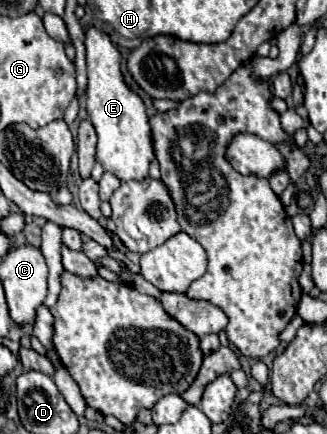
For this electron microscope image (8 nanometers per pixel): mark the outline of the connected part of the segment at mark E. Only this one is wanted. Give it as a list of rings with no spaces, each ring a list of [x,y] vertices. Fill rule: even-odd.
[[[97,26],[85,32],[87,50],[87,112],[97,132],[97,160],[107,172],[113,172],[119,180],[141,180],[149,174],[149,162],[153,160],[153,146],[149,140],[151,126],[147,122],[145,104],[135,94],[121,72],[121,52],[111,42],[109,34]]]

